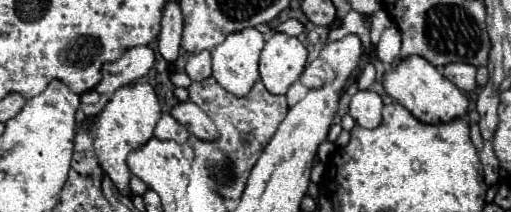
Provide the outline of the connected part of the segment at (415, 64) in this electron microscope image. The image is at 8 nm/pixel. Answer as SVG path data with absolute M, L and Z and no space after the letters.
M406 57L398 59L396 69L388 69L384 73L384 91L394 97L400 105L404 105L416 119L424 123L442 123L442 121L452 121L454 117L462 117L468 109L468 99L464 93L448 81L430 61L424 57Z

